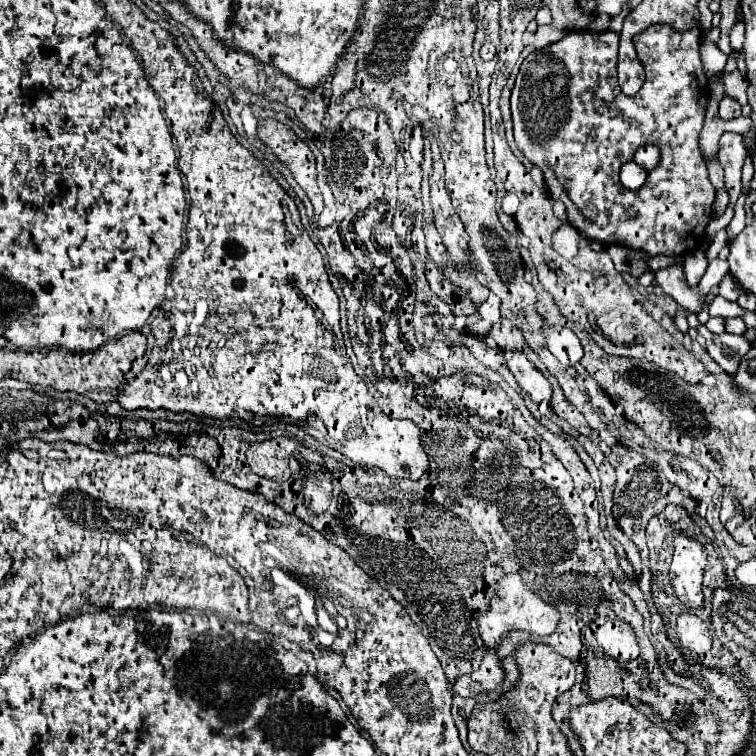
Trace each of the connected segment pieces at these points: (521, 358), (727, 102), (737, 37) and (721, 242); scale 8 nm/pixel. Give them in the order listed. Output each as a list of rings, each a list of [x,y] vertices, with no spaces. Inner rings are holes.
[[[514,351],[506,365],[514,373],[522,391],[528,393],[536,403],[542,403],[542,401],[550,399],[552,389],[550,389],[548,379],[534,367],[534,363],[530,363],[526,359],[526,355],[522,351]]]
[[[726,95],[726,97],[720,101],[720,117],[726,119],[726,121],[740,117],[740,103],[738,103],[736,99],[732,99],[732,97]]]
[[[744,23],[736,24],[730,32],[730,42],[733,49],[742,49],[745,39]]]
[[[726,229],[720,230],[713,241],[710,244],[710,247],[708,248],[708,251],[706,252],[706,257],[708,259],[708,262],[710,263],[713,259],[718,257],[718,254],[720,250],[727,245],[729,242],[727,231]]]

